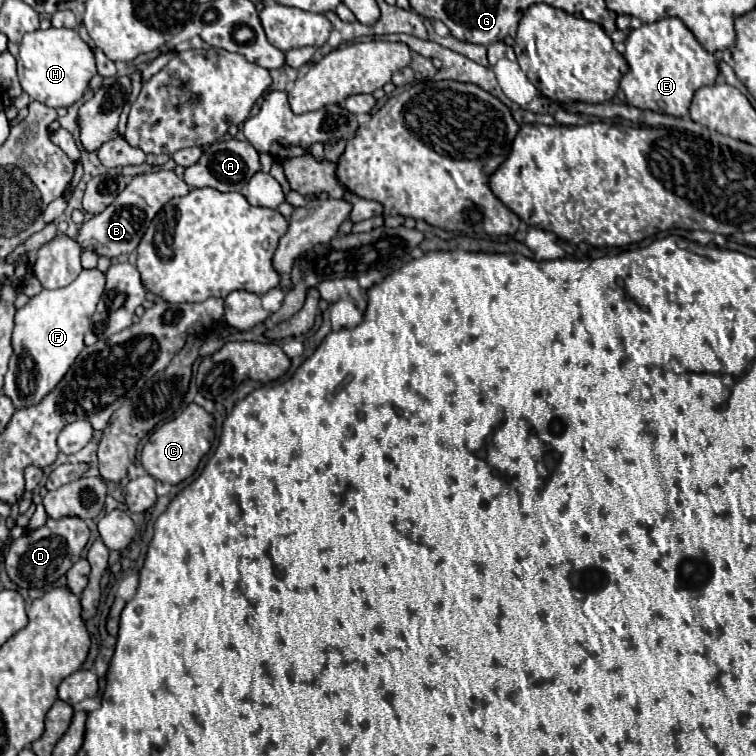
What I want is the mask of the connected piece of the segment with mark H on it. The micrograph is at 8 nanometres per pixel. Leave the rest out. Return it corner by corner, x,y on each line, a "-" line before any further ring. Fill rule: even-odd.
48,28
24,34
16,60
22,90
32,100
38,100
50,108
68,108
78,102
86,92
90,78
96,74
94,52
80,38
80,34
70,28

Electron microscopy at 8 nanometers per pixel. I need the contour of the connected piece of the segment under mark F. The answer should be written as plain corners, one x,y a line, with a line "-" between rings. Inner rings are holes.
82,270
80,276
70,286
58,288
58,290
42,290
38,296
30,298
30,302
24,308
20,308
16,312
16,320
14,320
16,326
14,326
14,334
12,334
14,354
10,358
10,368
6,372
4,388
2,388
2,394
12,400
16,410
38,406
58,386
58,382
64,378
68,368
74,364
76,356
84,348
82,338
86,334
86,326
90,326
90,318
96,310
98,298
102,296
104,284
106,284
106,280
100,270

